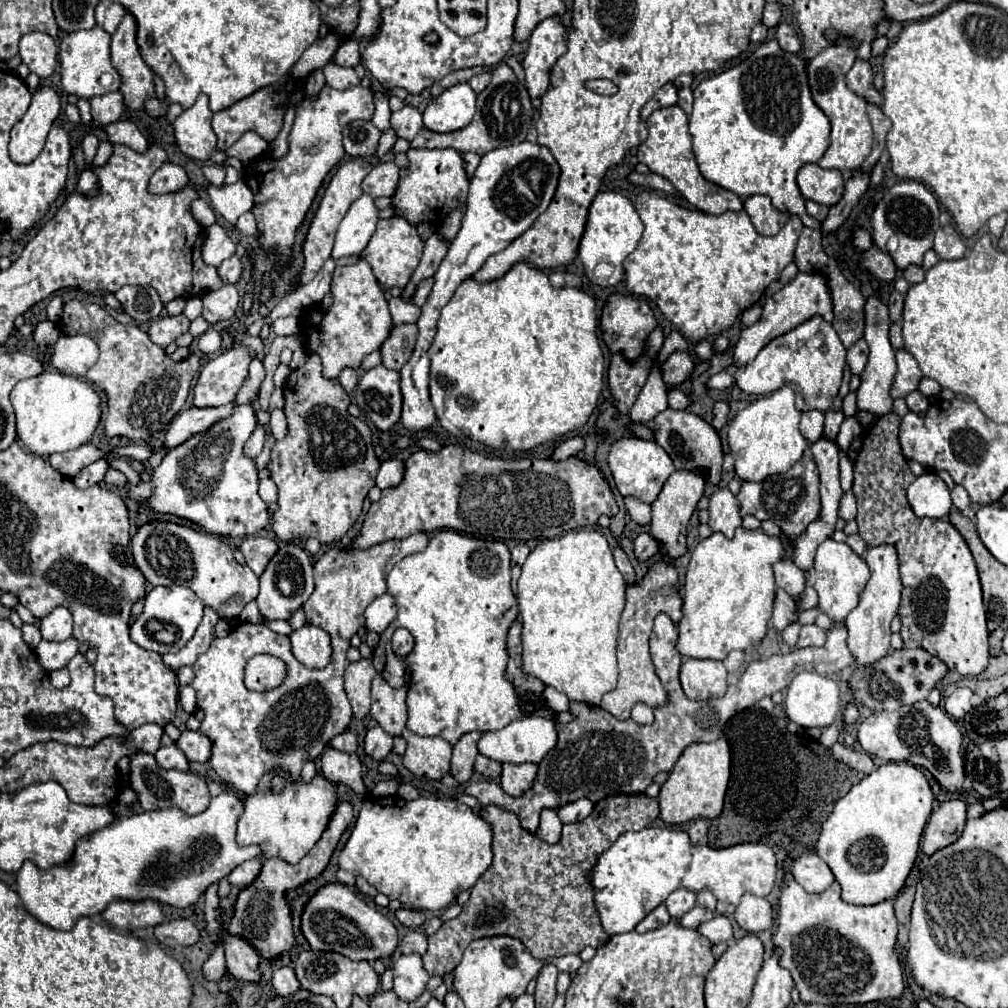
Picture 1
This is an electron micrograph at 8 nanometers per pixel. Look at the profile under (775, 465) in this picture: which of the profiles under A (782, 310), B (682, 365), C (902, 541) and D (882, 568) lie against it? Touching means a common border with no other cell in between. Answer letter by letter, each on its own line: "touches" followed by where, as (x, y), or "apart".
A: apart
B: apart
C: apart
D: apart

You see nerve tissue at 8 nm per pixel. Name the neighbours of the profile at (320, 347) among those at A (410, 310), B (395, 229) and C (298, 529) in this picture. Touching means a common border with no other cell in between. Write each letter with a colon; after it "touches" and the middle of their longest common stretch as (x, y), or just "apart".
A: touches (389, 310)
B: touches (373, 273)
C: touches (322, 367)

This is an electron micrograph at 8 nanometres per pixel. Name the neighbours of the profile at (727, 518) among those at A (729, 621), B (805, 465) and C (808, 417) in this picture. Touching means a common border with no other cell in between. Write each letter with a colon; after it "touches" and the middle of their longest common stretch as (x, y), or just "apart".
A: touches (725, 534)
B: touches (739, 506)
C: apart

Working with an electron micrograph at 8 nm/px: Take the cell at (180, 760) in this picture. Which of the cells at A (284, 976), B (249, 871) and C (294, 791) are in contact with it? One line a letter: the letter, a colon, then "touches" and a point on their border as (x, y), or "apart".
A: apart
B: apart
C: apart

